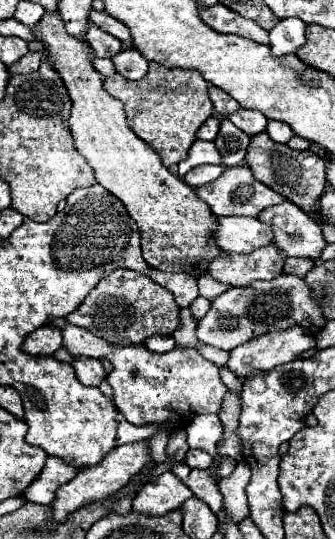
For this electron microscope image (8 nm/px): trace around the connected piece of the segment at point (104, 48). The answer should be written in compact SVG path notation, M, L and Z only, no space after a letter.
M91 25L89 31L87 31L87 37L85 37L95 53L95 57L113 57L121 51L121 41L109 33L105 33L103 29Z

